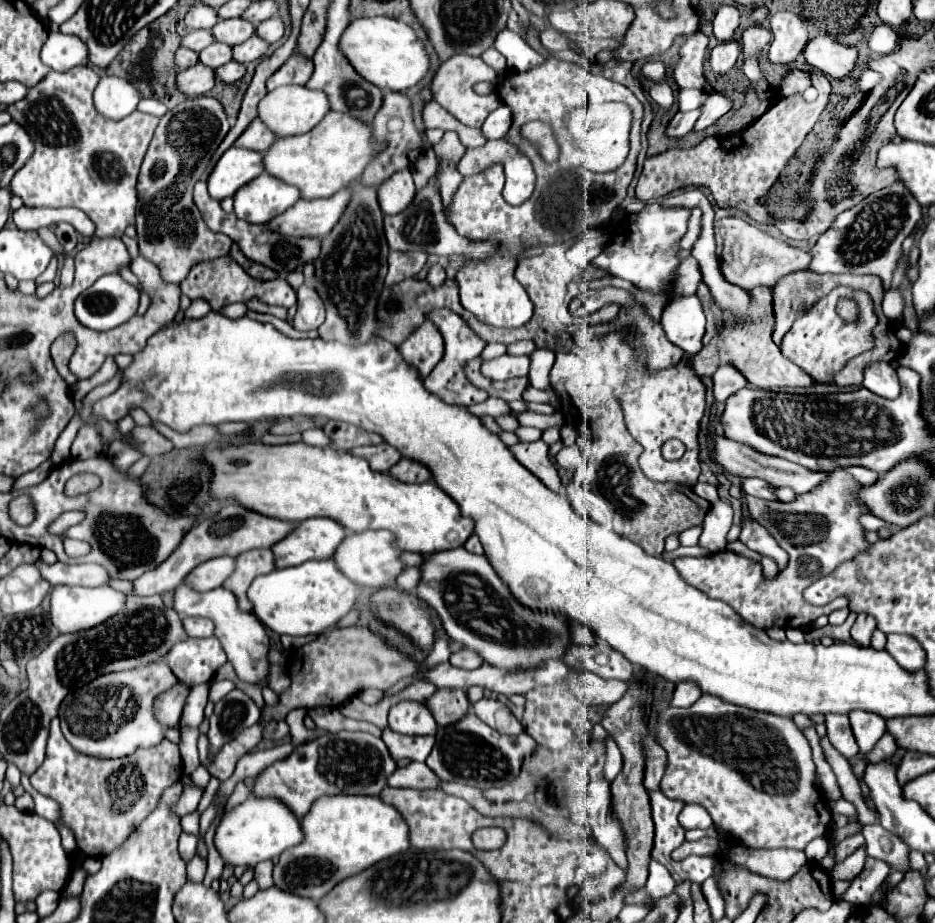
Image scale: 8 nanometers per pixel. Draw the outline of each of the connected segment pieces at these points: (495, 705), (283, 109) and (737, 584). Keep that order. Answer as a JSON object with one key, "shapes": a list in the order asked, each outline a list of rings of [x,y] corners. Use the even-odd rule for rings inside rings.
{"shapes":[[[[482,698],[478,700],[474,706],[472,706],[474,714],[484,722],[488,724],[490,728],[502,732],[502,734],[508,734],[508,736],[518,736],[524,732],[522,724],[514,718],[514,714],[498,700],[492,700],[492,698]]],[[[282,86],[282,88],[270,90],[258,104],[258,118],[276,136],[306,134],[322,120],[322,116],[326,116],[326,112],[330,112],[330,106],[324,92],[314,92],[306,86]]],[[[832,470],[828,478],[816,486],[810,492],[798,494],[794,502],[770,502],[770,500],[758,500],[754,496],[746,496],[750,518],[768,528],[780,548],[784,548],[790,556],[788,568],[778,574],[776,580],[764,578],[762,566],[742,558],[730,550],[716,552],[708,558],[694,558],[684,556],[676,558],[674,566],[678,568],[680,576],[700,592],[708,594],[714,600],[726,602],[730,608],[734,608],[740,618],[744,618],[754,628],[800,628],[812,624],[818,616],[830,614],[836,608],[848,606],[848,598],[836,598],[826,606],[814,606],[804,600],[802,592],[814,584],[818,578],[828,576],[834,572],[842,562],[852,560],[858,556],[858,552],[864,552],[870,548],[870,542],[866,540],[866,530],[858,522],[862,514],[868,514],[866,506],[858,500],[858,490],[862,488],[860,482],[852,478],[846,470]]]]}

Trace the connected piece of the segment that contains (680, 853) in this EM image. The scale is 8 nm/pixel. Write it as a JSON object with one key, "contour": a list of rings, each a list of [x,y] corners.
{"contour":[[[700,838],[696,842],[684,840],[684,844],[680,844],[680,848],[676,848],[672,852],[672,860],[680,862],[680,860],[684,860],[690,854],[712,854],[712,852],[718,850],[718,842],[720,840],[716,840],[716,838]]]}

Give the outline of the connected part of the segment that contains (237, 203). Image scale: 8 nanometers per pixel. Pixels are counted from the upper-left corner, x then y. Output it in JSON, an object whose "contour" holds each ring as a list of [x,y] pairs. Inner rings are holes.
{"contour":[[[262,174],[234,194],[234,214],[250,224],[264,224],[300,200],[300,190]]]}

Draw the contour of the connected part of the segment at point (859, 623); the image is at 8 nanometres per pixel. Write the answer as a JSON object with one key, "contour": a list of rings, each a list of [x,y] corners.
{"contour":[[[858,614],[854,626],[852,626],[852,638],[854,642],[858,642],[860,646],[870,646],[870,636],[876,630],[876,620],[874,616],[868,614]]]}

